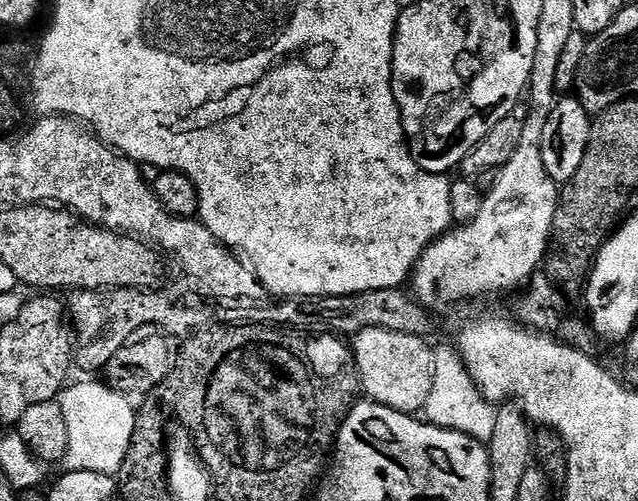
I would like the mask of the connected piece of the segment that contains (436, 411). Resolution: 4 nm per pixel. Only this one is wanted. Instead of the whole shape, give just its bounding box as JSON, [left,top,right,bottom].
[424,348,496,443]

